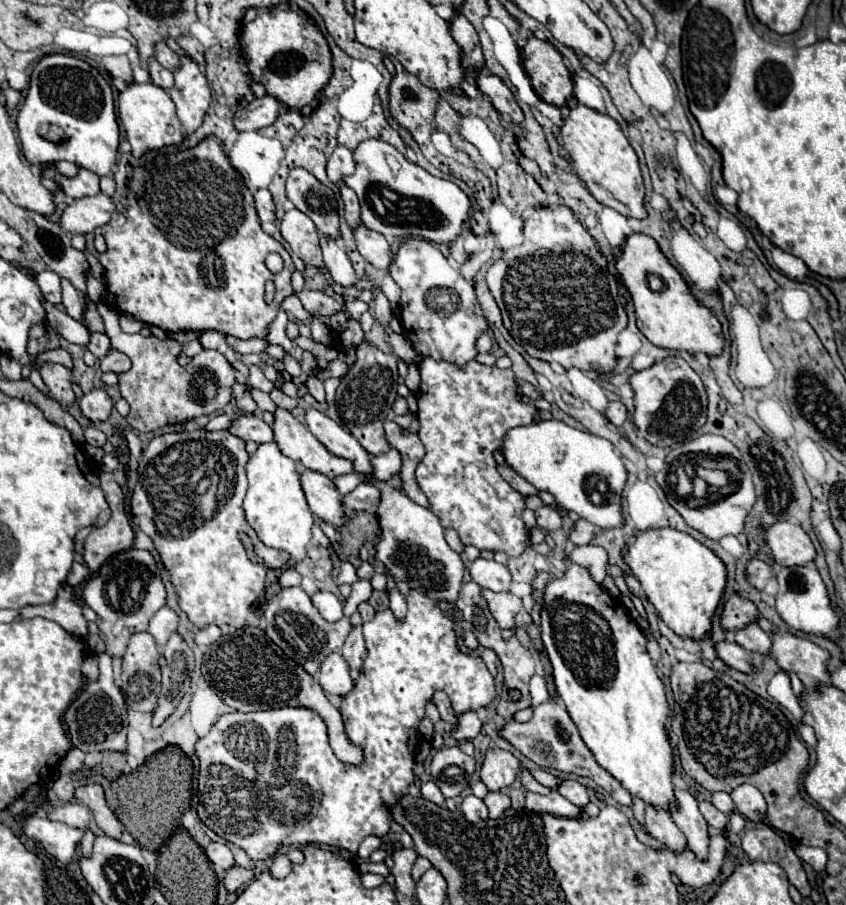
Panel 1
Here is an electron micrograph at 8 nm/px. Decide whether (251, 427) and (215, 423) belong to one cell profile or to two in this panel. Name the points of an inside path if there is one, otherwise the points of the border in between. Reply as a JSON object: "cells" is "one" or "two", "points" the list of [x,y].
{"cells":"two","points":[[227,430],[230,427],[230,424],[237,417],[243,416],[244,414]]}

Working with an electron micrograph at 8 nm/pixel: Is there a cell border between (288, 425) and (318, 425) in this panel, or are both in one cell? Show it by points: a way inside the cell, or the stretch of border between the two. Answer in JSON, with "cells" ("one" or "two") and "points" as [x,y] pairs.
{"cells":"two","points":[[306,424],[309,431],[325,446],[329,453],[343,459],[349,459],[354,472]]}

